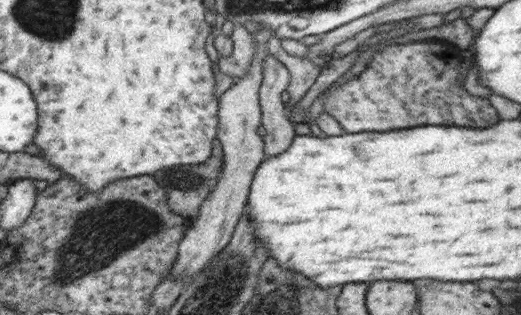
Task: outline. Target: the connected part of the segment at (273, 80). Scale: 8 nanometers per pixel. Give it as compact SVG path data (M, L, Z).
M268 55L263 61L263 81L260 85L261 126L267 131L262 137L265 160L283 153L295 137L295 127L281 98L283 91L288 90L290 81L287 67L275 55Z

